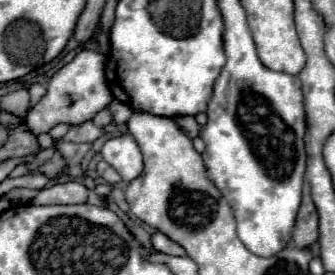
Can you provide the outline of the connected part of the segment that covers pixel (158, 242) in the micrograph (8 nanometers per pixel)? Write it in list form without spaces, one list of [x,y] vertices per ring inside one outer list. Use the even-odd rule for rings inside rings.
[[[155,232],[155,234],[151,236],[151,244],[153,244],[153,248],[155,248],[157,252],[169,254],[169,256],[185,256],[185,250],[183,250],[179,244],[171,242],[171,240],[169,240],[165,234],[161,234],[161,232]]]

